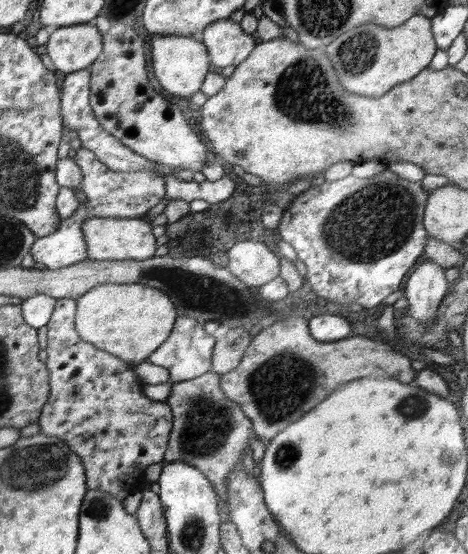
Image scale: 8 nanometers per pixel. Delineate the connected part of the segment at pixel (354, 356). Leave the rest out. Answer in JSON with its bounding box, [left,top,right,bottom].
[220,313,415,443]

